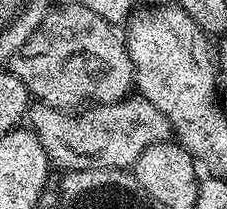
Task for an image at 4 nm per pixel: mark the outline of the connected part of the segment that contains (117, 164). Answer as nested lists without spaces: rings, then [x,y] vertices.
[[[127,96],[111,106],[93,107],[83,114],[71,114],[38,104],[33,107],[32,118],[33,114],[31,129],[40,139],[55,169],[60,166],[103,166],[108,172],[122,170],[125,166],[127,169],[133,167],[144,148],[152,148],[152,144],[168,142],[172,138],[168,116],[141,96]]]

